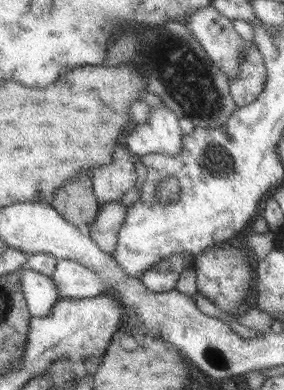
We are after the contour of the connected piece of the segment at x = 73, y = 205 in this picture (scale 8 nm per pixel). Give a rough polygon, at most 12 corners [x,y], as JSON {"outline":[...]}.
{"outline":[[91,175],[56,189],[51,208],[85,233],[100,208]]}

